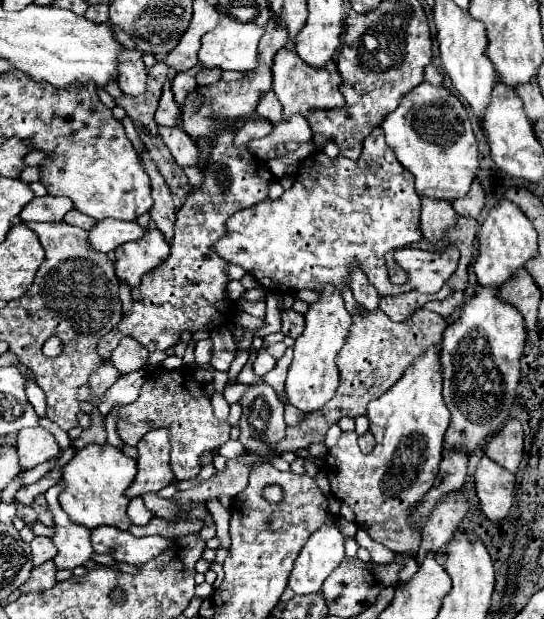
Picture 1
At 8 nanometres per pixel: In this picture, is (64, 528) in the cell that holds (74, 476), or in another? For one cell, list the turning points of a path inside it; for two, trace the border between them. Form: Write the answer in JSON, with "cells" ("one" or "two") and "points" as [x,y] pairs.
{"cells":"two","points":[[62,478],[66,483],[66,489],[61,493],[59,499],[62,510],[65,511],[73,523],[91,530]]}

